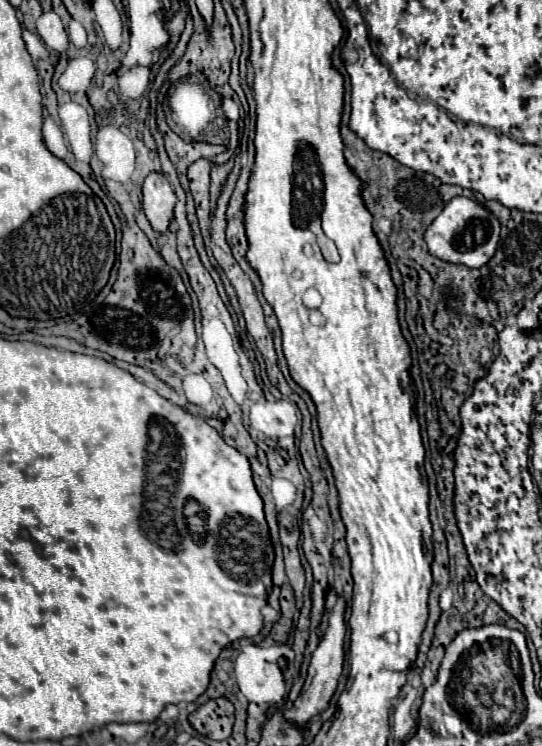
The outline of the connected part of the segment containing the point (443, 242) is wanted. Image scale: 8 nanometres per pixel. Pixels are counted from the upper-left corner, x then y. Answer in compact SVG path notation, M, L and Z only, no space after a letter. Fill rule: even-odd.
M455 197L451 199L437 219L425 229L425 243L431 255L447 261L447 263L461 263L471 269L483 267L495 253L499 241L499 221L497 217L487 211L485 207L477 205L473 199Z

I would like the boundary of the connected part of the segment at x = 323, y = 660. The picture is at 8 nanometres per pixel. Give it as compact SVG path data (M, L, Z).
M337 595L337 601L331 609L325 611L325 623L327 623L327 629L323 633L323 639L319 641L317 649L313 651L311 655L311 665L309 665L309 675L305 679L305 687L301 691L301 695L297 697L297 701L293 703L291 709L287 709L283 715L287 721L291 723L297 723L297 725L305 725L315 713L321 713L327 705L329 705L329 699L333 697L335 689L337 689L337 681L341 677L341 671L343 671L343 639L345 639L345 599L343 595Z

